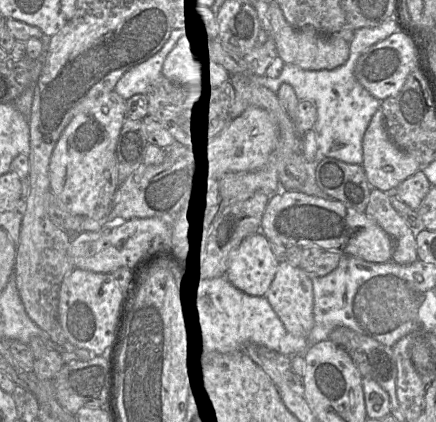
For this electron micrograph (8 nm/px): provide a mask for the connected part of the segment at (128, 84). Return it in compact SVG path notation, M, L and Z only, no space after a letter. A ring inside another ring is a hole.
M195 28L190 30L171 30L169 38L153 56L132 67L117 81L114 91L124 100L136 94L145 94L152 81L163 77L162 64L167 54L172 50L175 42L183 36L199 38Z

